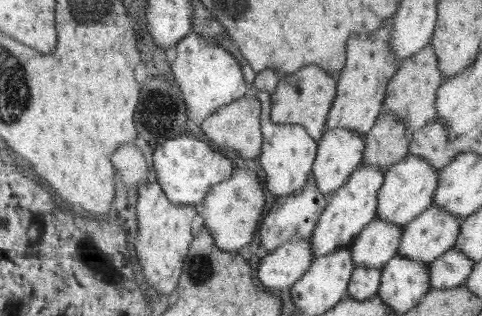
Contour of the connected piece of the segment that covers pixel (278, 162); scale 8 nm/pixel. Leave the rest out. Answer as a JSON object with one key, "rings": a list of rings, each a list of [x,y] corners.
{"rings":[[[214,35],[215,39],[222,47],[229,49],[241,63],[243,67],[243,77],[247,81],[247,85],[251,90],[251,95],[263,103],[263,113],[261,113],[261,131],[263,131],[263,149],[260,155],[260,165],[266,175],[266,188],[278,197],[288,196],[297,191],[301,191],[313,177],[314,163],[318,154],[319,141],[308,132],[304,125],[299,124],[278,124],[272,120],[271,115],[271,95],[267,91],[259,91],[254,87],[256,73],[250,67],[247,59],[243,57],[243,53],[238,45],[234,42],[222,37]]]}

